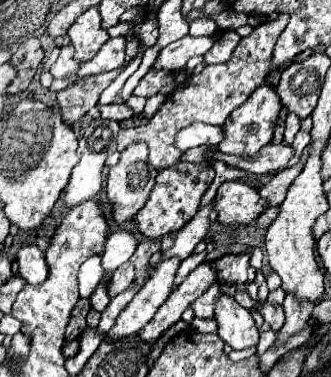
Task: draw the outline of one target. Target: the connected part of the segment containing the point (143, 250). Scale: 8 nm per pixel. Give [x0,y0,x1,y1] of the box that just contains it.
[131,238,159,282]

